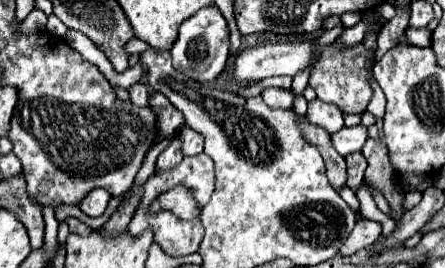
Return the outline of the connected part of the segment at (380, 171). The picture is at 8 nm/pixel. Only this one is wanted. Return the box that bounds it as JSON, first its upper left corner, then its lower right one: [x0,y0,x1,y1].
[362,137,404,221]

